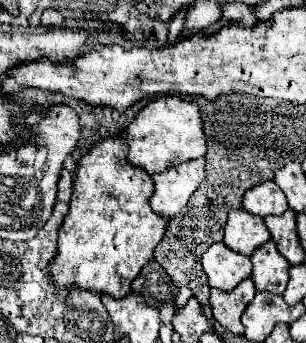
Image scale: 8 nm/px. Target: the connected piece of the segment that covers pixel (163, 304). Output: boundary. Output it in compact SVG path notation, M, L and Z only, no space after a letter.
M149 261L139 277L133 281L133 291L143 295L143 299L151 305L157 307L161 313L161 321L167 325L171 323L175 315L175 297L177 297L177 287L169 279L169 275L163 271L163 267L155 261Z

